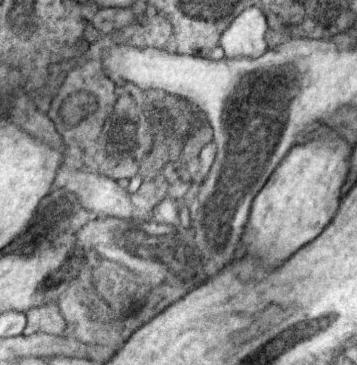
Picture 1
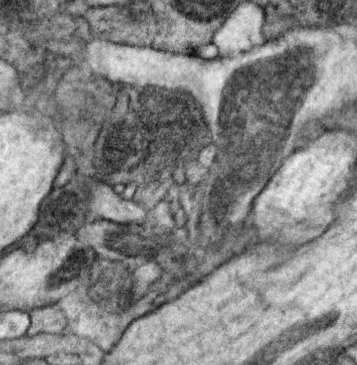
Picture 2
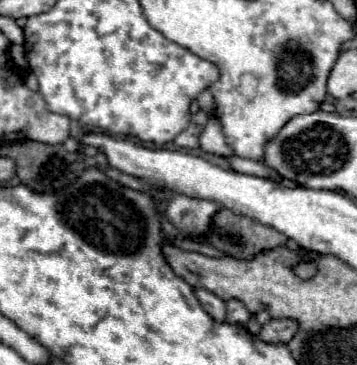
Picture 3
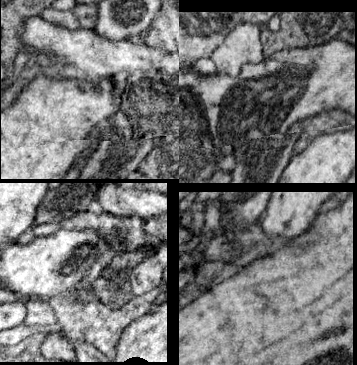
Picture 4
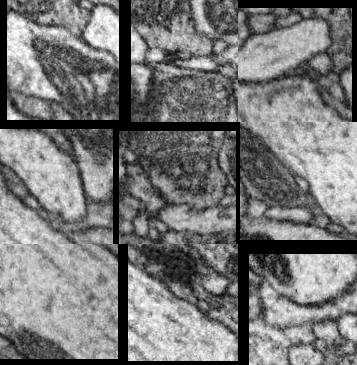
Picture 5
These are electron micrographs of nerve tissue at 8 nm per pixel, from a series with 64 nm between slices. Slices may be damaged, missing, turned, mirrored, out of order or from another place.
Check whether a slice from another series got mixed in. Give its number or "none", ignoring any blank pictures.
3

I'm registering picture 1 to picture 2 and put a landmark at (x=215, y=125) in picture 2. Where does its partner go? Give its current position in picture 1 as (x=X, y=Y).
(x=217, y=122)

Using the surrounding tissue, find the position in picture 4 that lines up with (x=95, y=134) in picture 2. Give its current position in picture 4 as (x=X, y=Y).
(x=86, y=129)

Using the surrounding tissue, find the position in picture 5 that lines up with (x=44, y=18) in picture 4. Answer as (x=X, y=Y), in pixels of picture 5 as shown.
(x=295, y=26)

